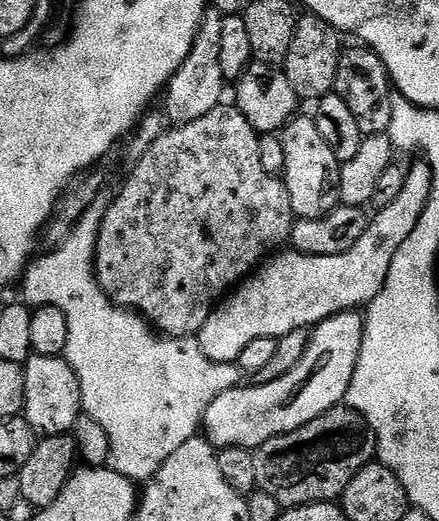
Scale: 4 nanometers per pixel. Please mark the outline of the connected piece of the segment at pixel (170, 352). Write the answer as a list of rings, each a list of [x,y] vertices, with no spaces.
[[[105,197],[95,199],[94,204],[84,213],[84,217],[80,217],[78,224],[70,231],[70,235],[55,246],[58,248],[51,255],[39,254],[31,262],[30,266],[26,268],[26,274],[20,280],[20,288],[22,287],[20,299],[31,309],[35,307],[55,307],[60,309],[60,313],[64,313],[64,318],[68,320],[68,345],[64,357],[72,365],[72,369],[80,381],[83,412],[90,415],[92,421],[99,423],[104,429],[104,433],[108,433],[108,445],[110,446],[110,462],[108,466],[110,470],[134,480],[135,484],[142,485],[161,469],[164,461],[168,461],[168,457],[172,457],[172,453],[176,453],[176,449],[180,449],[180,445],[184,445],[184,441],[195,438],[199,434],[206,418],[208,405],[212,405],[212,401],[216,401],[216,397],[220,397],[220,393],[228,393],[232,388],[239,386],[243,382],[244,376],[237,363],[217,363],[209,359],[198,343],[197,338],[171,339],[163,337],[141,315],[124,307],[115,307],[109,297],[104,294],[102,287],[98,284],[98,277],[94,274],[94,253],[98,249],[98,234],[102,228],[104,213],[110,208],[110,202],[111,200]]]

